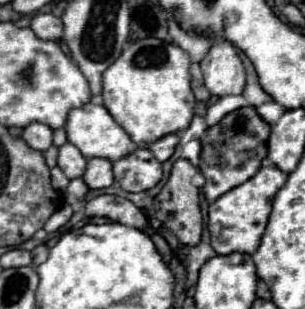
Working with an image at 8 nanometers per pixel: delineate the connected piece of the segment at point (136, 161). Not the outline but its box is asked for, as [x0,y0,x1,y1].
[114,148,162,192]

